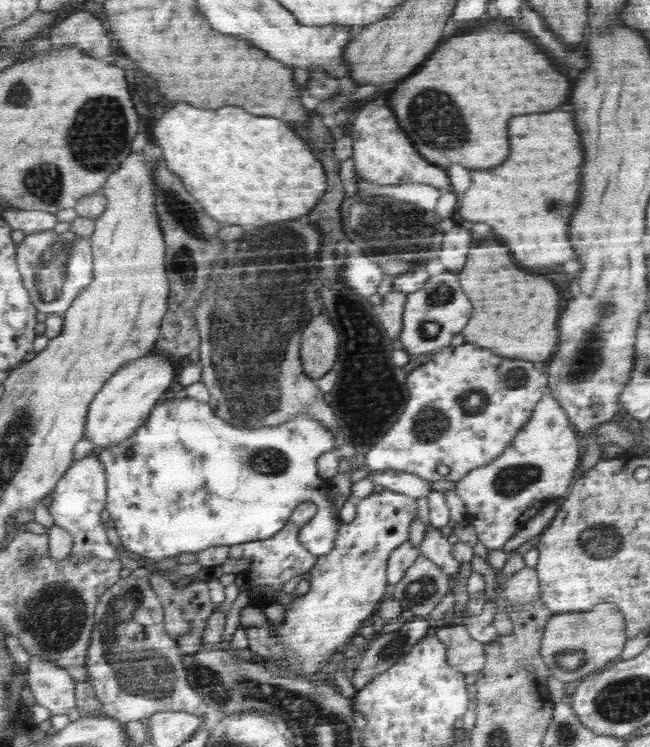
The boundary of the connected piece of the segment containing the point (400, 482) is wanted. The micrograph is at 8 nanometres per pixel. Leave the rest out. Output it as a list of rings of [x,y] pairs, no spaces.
[[[399,469],[370,471],[365,480],[371,485],[378,484],[378,486],[383,486],[392,492],[399,492],[411,497],[427,497],[433,492],[433,481],[424,480],[422,477],[402,472]]]

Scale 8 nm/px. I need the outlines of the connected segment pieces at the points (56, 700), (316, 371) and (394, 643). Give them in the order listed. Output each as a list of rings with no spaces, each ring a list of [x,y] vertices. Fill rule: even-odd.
[[[31,656],[29,685],[40,705],[48,708],[52,716],[69,714],[77,706],[78,681],[67,668],[62,668],[42,656]]]
[[[325,313],[315,316],[314,324],[305,329],[306,348],[302,348],[302,356],[306,356],[306,372],[317,381],[334,366],[336,356],[340,354],[340,334]]]
[[[418,618],[414,622],[404,622],[404,626],[396,632],[379,635],[368,645],[361,657],[358,668],[354,671],[351,679],[356,690],[360,690],[369,682],[372,682],[378,674],[390,669],[400,659],[410,653],[412,647],[429,633],[430,629],[428,620]]]

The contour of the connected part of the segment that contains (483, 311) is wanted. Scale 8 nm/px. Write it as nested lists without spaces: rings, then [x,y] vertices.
[[[496,242],[474,246],[468,252],[468,262],[460,270],[460,276],[466,296],[474,300],[474,320],[470,320],[470,328],[462,332],[466,342],[480,348],[492,348],[500,356],[540,362],[538,366],[544,360],[554,360],[560,344],[556,326],[566,310],[562,292],[558,292],[554,280],[526,272],[526,268],[512,256],[510,248]]]

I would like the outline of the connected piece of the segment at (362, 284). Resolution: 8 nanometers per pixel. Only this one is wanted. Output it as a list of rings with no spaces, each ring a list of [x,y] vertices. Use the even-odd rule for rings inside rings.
[[[352,255],[342,267],[341,278],[347,288],[354,290],[366,302],[376,293],[376,288],[382,282],[384,274],[381,265],[370,262],[364,256]]]

